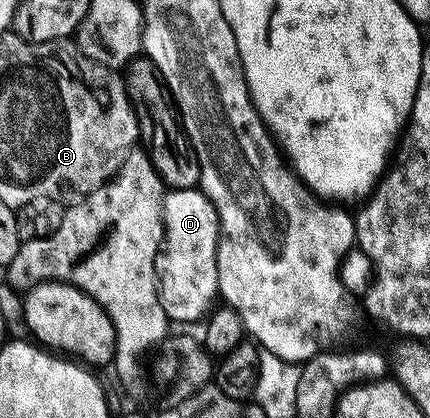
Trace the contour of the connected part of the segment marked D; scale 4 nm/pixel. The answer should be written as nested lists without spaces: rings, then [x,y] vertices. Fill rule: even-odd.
[[[191,187],[181,191],[172,189],[165,194],[162,274],[158,286],[160,304],[173,324],[203,320],[217,302],[216,246],[220,244],[221,234],[216,206],[204,196],[203,191]]]

